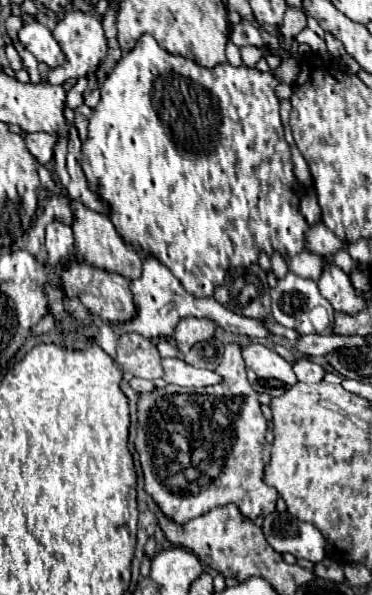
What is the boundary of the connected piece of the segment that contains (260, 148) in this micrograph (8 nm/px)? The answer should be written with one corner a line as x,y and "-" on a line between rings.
149,34
141,36
139,44
123,56
117,66
107,74
105,82
101,84
101,100
93,108
93,116
89,120
89,138
81,146
83,152
82,169
89,182
89,188
109,206
109,218
113,226
117,228
119,236
131,244
135,250
141,250
145,256
153,256
159,262
163,262
171,274
183,284
183,288
195,296
195,298
207,298
213,296
215,288
223,284
223,278
231,264
238,264
247,268
257,263
259,252
267,252
269,256
273,252
279,252
285,262
289,262
291,256
299,254
305,248
305,234
309,230
309,224
305,222
303,214
299,212
301,194
293,188
297,186
297,178
293,174
293,162
291,162
291,146
285,140
283,124
279,120
279,98
275,96
275,86
279,80
273,76
273,72
259,72
257,68
231,66
229,62
215,66
213,70
205,66
197,66
197,62
173,56
167,50
163,50
157,40

